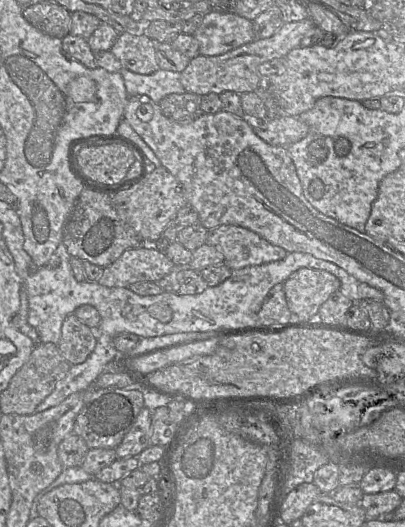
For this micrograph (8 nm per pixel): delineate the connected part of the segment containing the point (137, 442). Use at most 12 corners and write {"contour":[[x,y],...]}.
{"contour":[[141,409],[115,448],[117,459],[151,446],[154,411]]}

